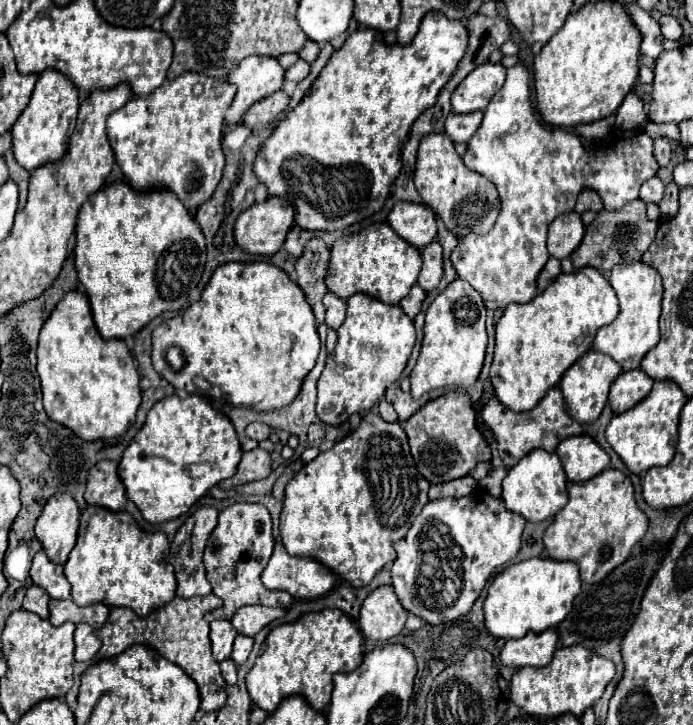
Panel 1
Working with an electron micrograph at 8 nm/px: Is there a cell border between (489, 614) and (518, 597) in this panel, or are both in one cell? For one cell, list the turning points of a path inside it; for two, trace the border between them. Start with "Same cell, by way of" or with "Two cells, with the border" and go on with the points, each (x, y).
Same cell, by way of (495, 623), (508, 611)

